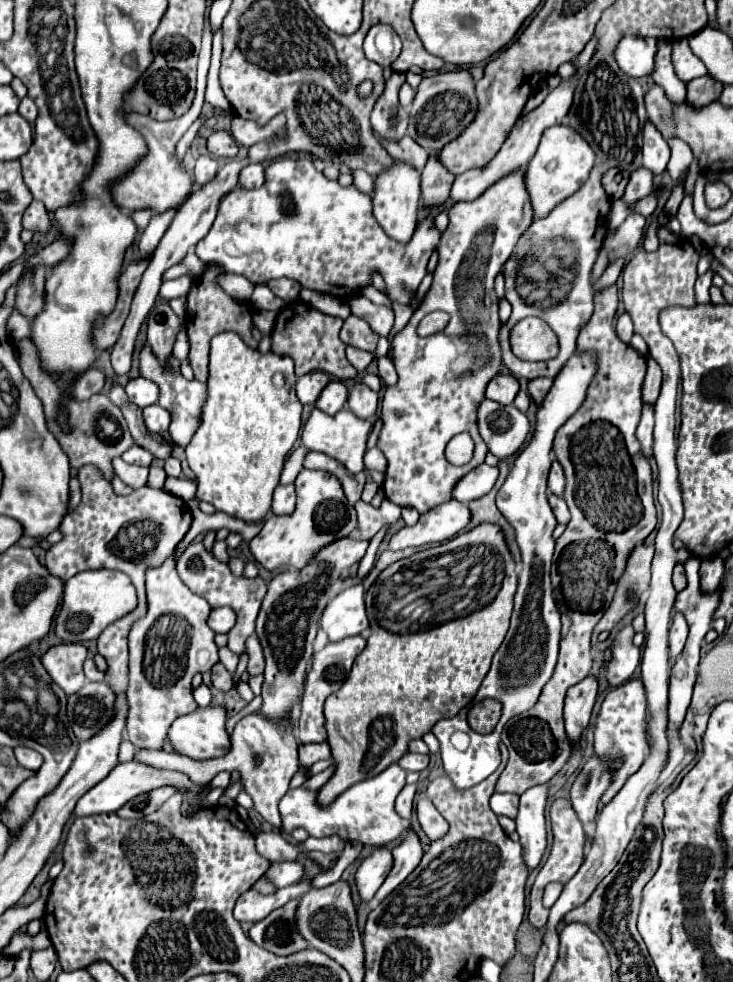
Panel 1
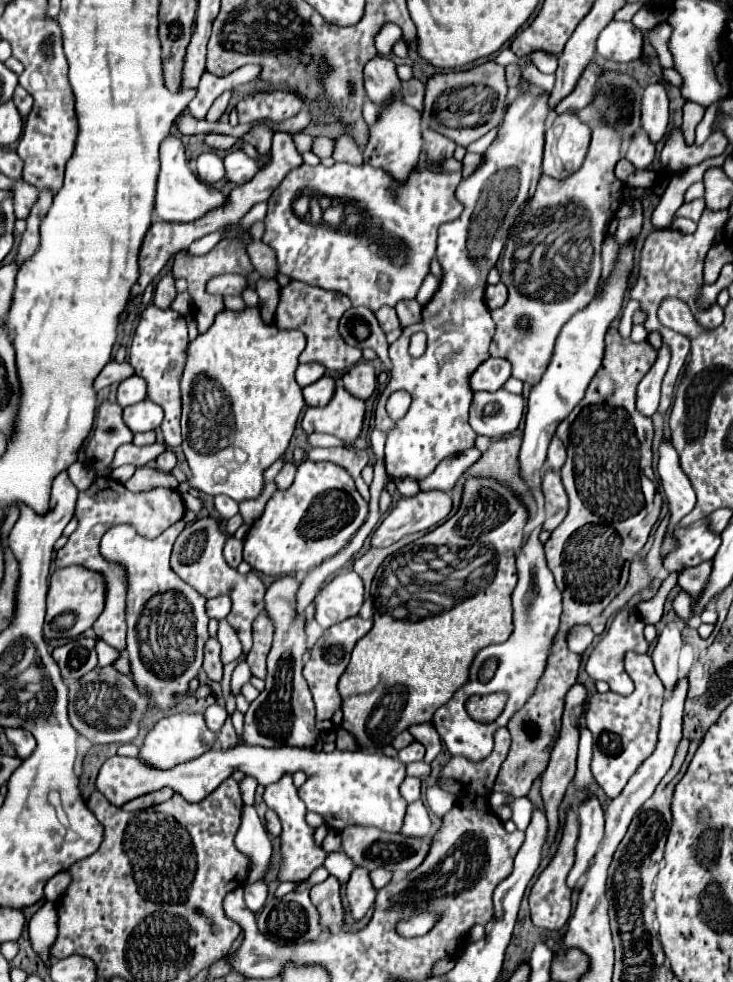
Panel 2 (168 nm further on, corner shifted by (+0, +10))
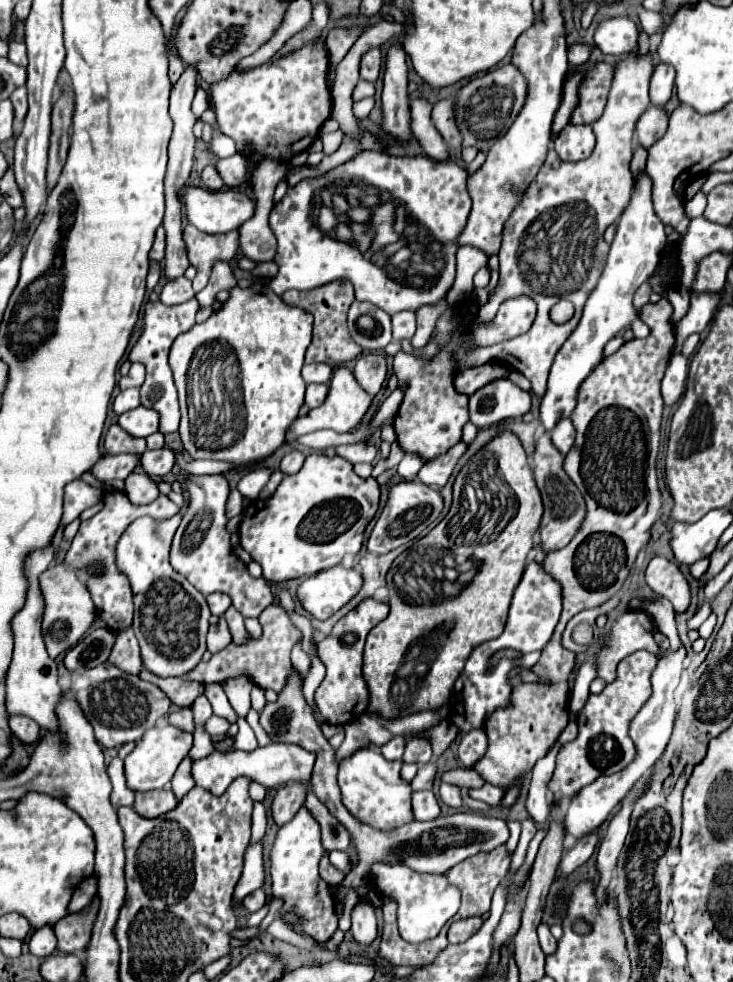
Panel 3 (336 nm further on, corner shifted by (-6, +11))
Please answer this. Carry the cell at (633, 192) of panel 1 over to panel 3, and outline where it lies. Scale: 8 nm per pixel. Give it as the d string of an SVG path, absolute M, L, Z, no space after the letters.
M648 106L646 112L640 116L640 120L636 124L638 144L644 146L644 148L650 148L656 140L660 140L664 136L666 126L668 126L668 112L666 112L666 108Z

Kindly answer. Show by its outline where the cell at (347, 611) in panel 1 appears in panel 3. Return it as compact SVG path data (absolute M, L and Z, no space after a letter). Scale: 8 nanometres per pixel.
M334 566L300 582L298 602L318 620L330 618L344 604L348 604L362 588L362 576L354 568Z

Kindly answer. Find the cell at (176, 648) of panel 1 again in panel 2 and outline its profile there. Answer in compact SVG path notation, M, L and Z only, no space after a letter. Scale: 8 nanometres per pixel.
M184 521L174 523L156 539L140 537L132 525L116 525L102 537L100 551L108 561L118 561L126 565L130 577L128 589L128 605L126 605L126 621L128 621L128 657L130 657L130 677L136 681L140 695L150 699L150 711L168 711L178 703L190 697L188 683L194 679L202 667L202 651L208 641L208 615L204 611L206 597L194 591L192 585L184 583L170 567L170 553L176 537L186 527Z

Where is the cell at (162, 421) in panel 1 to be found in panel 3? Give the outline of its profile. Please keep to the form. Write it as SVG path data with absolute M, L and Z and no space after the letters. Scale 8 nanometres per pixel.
M138 406L130 412L124 412L120 418L118 418L118 424L122 426L122 430L126 430L128 434L132 436L150 436L154 432L158 432L158 414L150 408L144 408L144 406Z

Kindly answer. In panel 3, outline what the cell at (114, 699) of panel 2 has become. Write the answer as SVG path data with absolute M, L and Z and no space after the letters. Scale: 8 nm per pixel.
M108 662L84 672L72 672L72 696L94 726L98 744L106 748L136 742L156 724L158 718L168 714L168 696L158 686L126 674Z

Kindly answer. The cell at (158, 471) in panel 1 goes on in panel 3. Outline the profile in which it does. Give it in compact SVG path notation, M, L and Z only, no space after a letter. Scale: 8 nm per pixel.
M134 472L126 478L124 494L132 504L140 506L140 504L150 504L160 492L152 478L148 478L144 472Z

